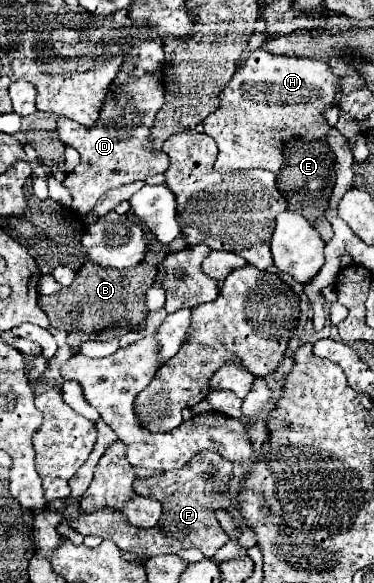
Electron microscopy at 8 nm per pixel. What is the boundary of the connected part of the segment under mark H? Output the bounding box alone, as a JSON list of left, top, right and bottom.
[204,49,340,173]

